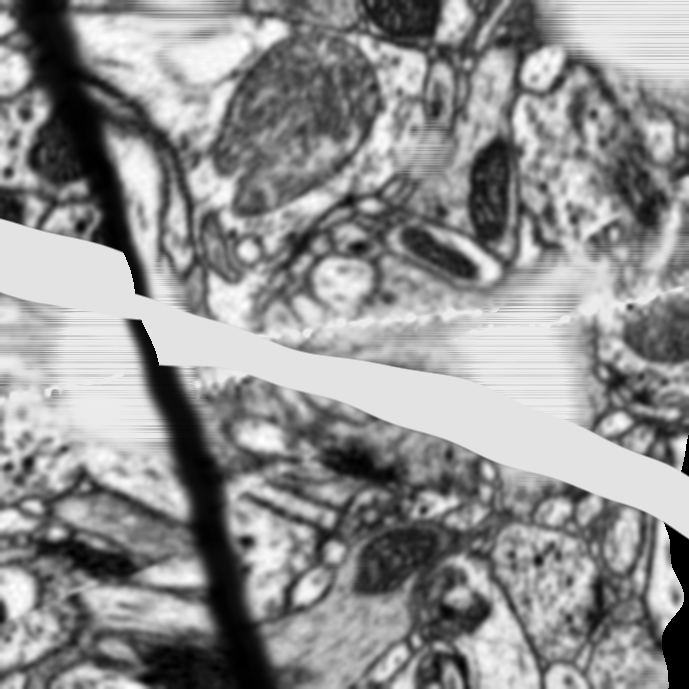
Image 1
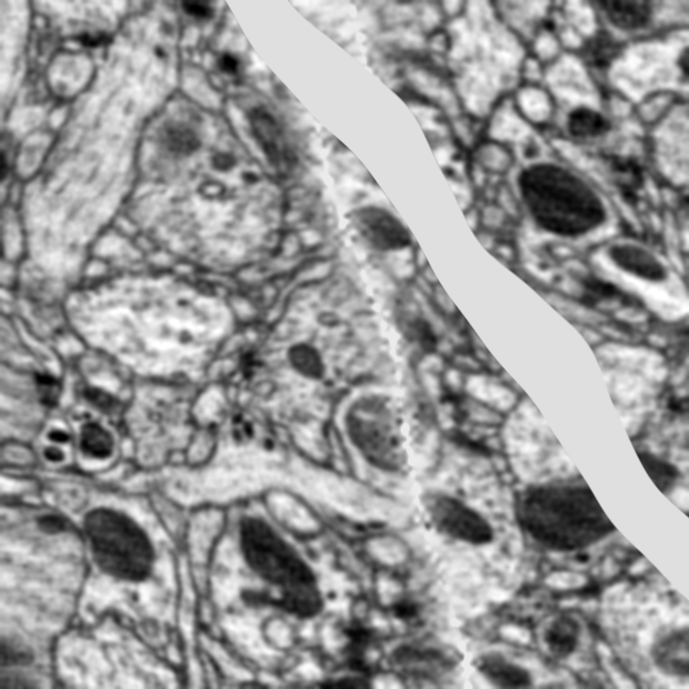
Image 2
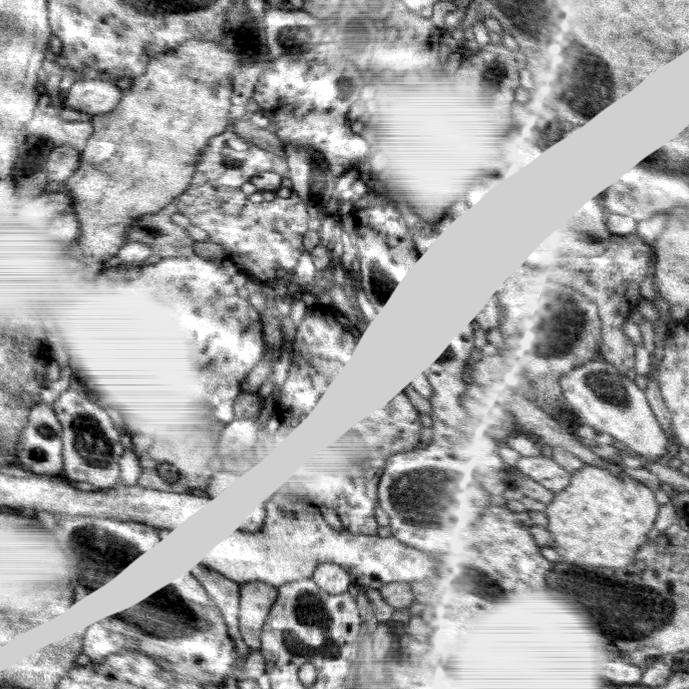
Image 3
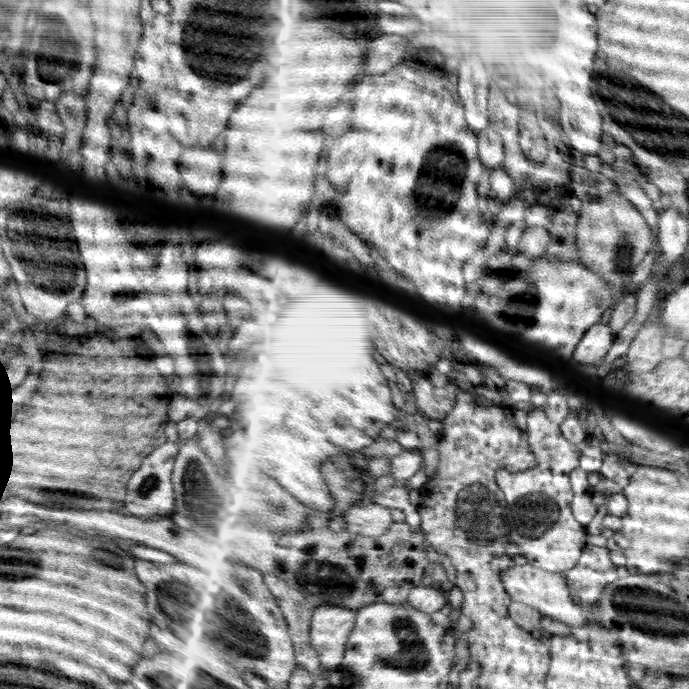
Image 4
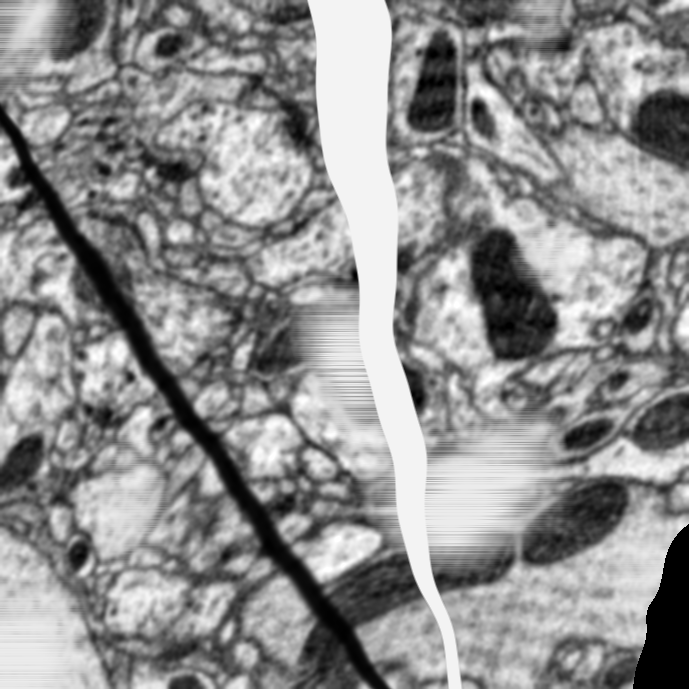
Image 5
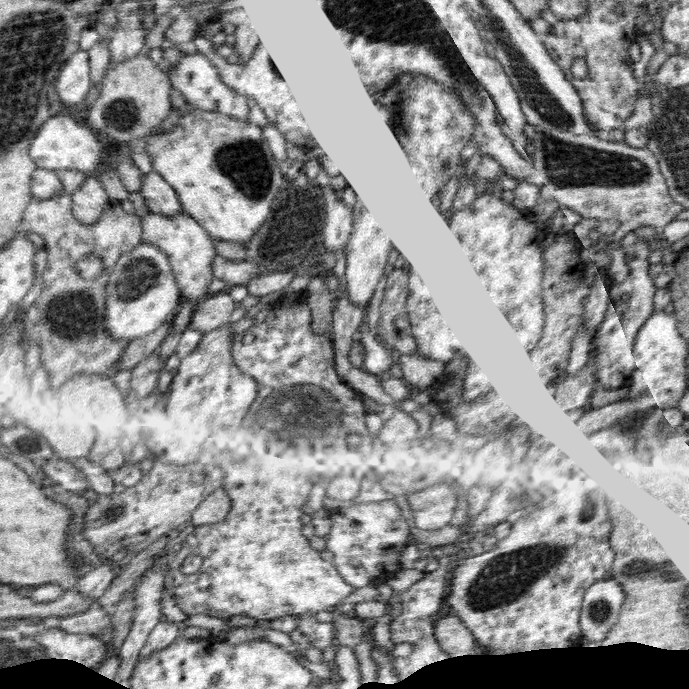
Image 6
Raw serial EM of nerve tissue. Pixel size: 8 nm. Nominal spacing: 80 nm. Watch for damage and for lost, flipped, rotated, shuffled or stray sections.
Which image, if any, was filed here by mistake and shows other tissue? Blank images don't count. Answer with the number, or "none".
1

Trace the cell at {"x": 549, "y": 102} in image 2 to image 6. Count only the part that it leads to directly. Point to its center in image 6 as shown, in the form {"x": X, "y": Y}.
{"x": 160, "y": 198}

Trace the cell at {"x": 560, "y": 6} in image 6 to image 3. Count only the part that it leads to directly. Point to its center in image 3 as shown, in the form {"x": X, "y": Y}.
{"x": 96, "y": 97}

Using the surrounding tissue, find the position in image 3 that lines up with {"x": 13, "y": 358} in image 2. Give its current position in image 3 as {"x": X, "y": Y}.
{"x": 20, "y": 331}

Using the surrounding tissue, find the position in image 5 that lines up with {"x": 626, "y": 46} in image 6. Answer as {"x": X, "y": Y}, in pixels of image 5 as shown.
{"x": 559, "y": 44}

